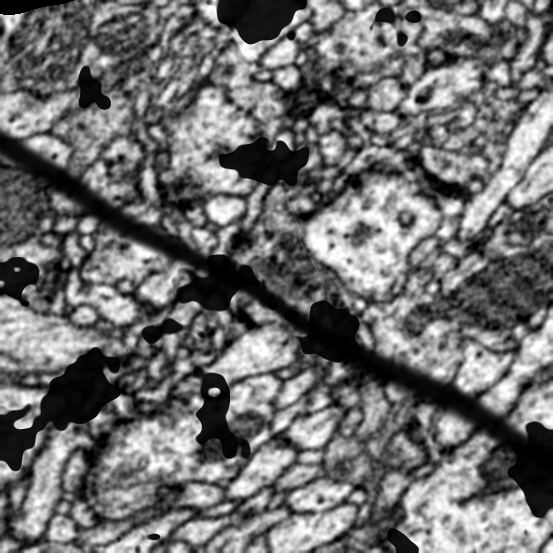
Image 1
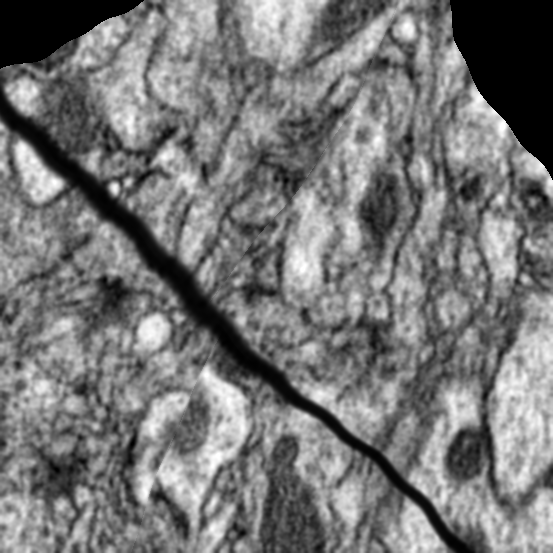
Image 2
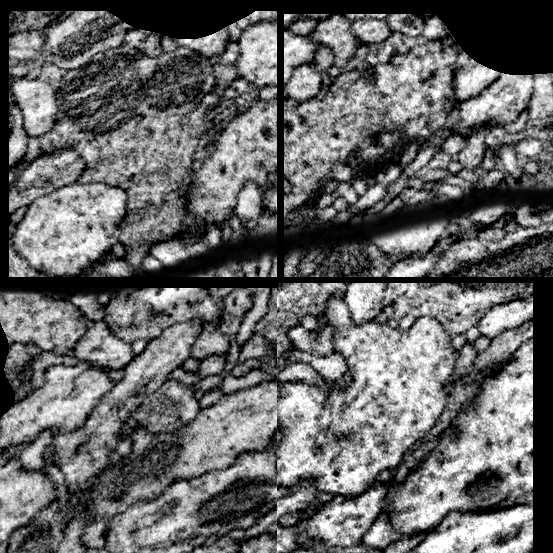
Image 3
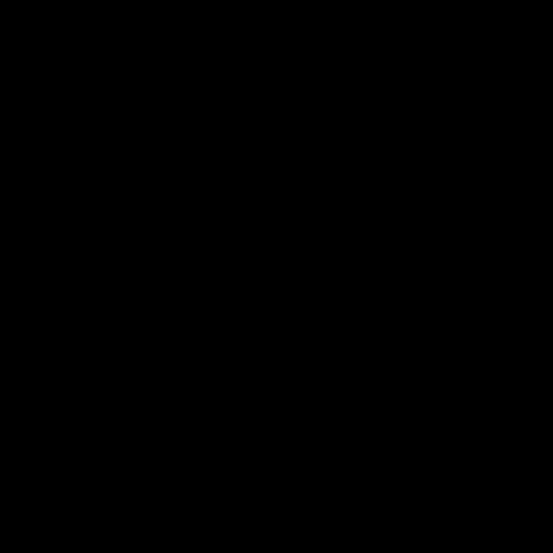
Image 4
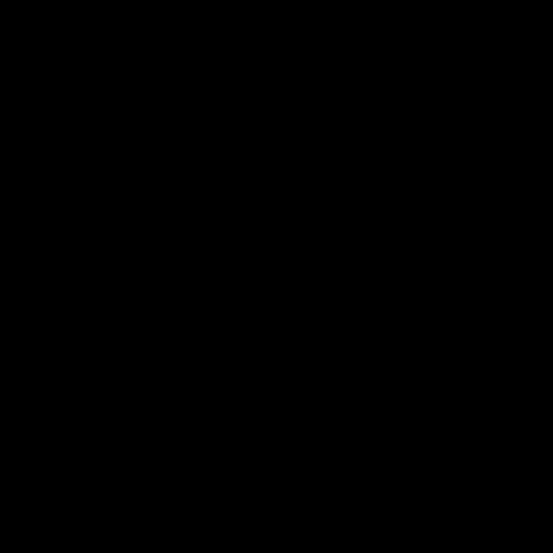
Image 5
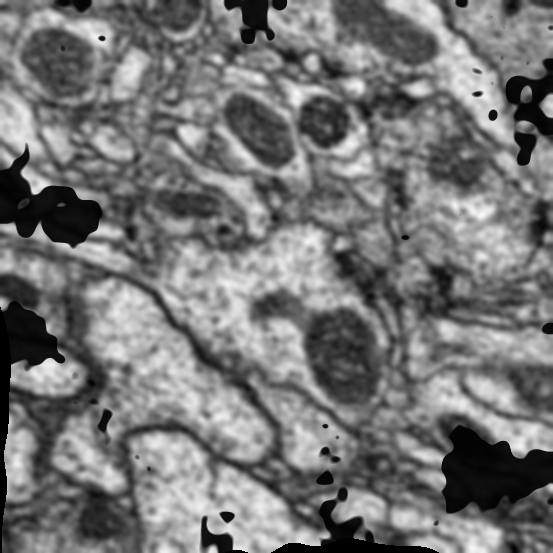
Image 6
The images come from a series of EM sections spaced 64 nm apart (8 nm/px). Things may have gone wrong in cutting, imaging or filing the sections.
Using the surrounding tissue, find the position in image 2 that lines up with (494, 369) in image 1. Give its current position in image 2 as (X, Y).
(355, 510)

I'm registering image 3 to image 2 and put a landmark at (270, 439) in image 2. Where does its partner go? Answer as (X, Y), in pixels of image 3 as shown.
(439, 271)

